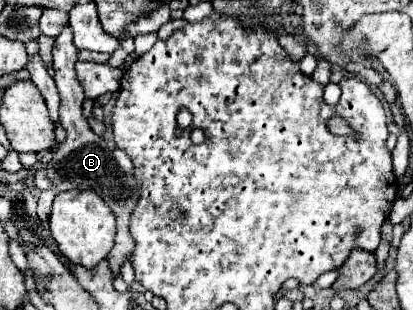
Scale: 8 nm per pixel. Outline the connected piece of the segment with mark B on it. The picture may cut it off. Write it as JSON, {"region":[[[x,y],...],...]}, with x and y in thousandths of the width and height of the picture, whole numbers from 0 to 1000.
{"region":[[[160,81],[150,94],[150,106],[136,119],[131,139],[131,261],[145,300],[145,397],[160,416],[165,442],[155,461],[145,461],[131,487],[126,487],[126,519],[116,526],[116,571],[126,590],[145,590],[145,584],[174,584],[184,597],[203,597],[218,603],[223,616],[237,623],[237,635],[247,635],[266,674],[276,681],[281,700],[281,777],[271,810],[262,816],[257,842],[262,861],[271,874],[271,900],[291,894],[291,861],[300,855],[300,842],[320,842],[320,810],[324,810],[324,771],[315,765],[315,687],[324,681],[324,661],[334,655],[334,584],[320,565],[305,565],[295,545],[286,545],[271,487],[262,481],[262,468],[252,461],[252,448],[242,435],[232,435],[203,365],[199,365],[199,332],[203,332],[203,300],[179,223],[179,203],[189,197],[189,158],[174,139],[174,94]]]}

